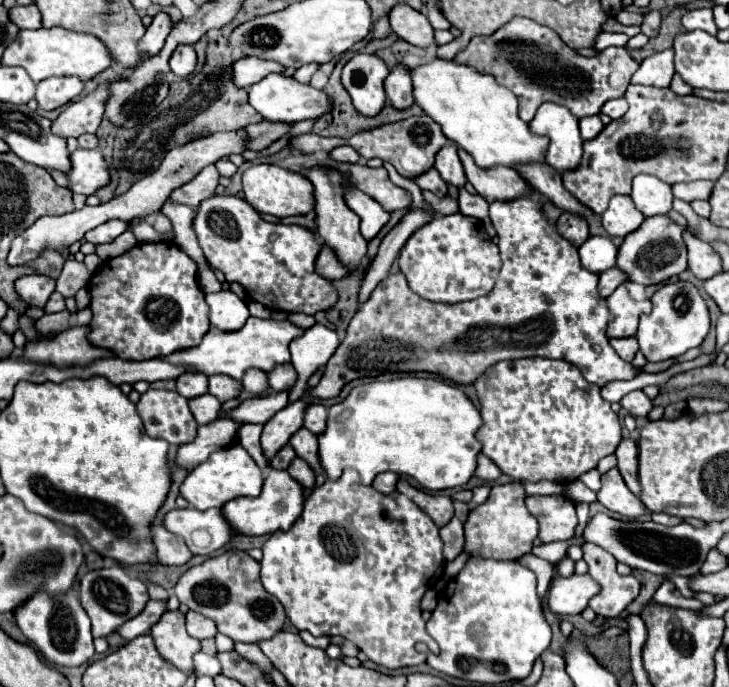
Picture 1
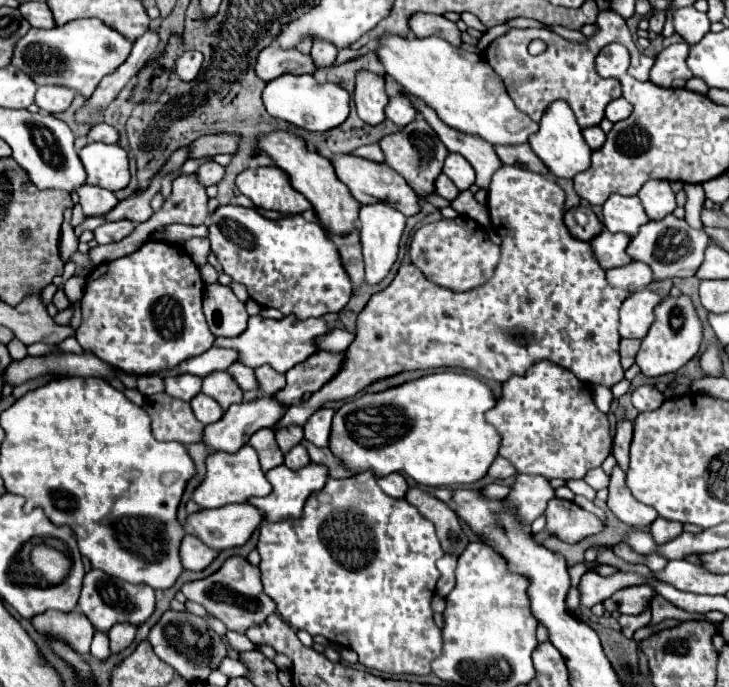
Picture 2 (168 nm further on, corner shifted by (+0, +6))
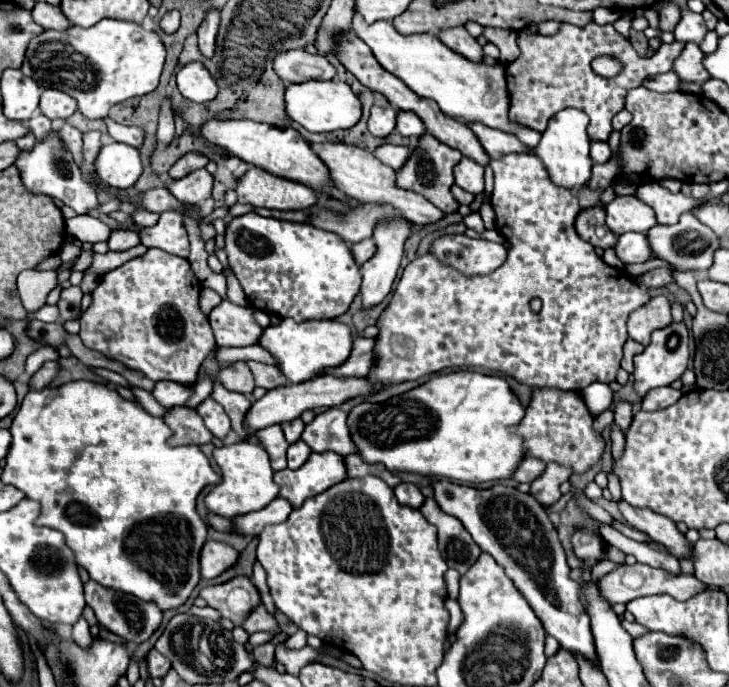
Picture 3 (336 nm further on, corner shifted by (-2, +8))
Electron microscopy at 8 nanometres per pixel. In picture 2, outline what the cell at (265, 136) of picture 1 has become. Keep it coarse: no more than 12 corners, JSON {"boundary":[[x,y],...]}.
{"boundary":[[204,136],[190,144],[188,158],[234,154],[236,136]]}

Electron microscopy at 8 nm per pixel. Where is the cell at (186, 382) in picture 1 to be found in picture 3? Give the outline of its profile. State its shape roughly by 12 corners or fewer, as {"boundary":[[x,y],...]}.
{"boundary":[[172,380],[156,382],[152,390],[164,408],[186,404],[194,388]]}

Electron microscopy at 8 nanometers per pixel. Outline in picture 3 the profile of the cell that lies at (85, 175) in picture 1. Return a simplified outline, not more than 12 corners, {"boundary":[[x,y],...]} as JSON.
{"boundary":[[112,142],[96,156],[96,174],[130,188],[142,174],[136,148]]}

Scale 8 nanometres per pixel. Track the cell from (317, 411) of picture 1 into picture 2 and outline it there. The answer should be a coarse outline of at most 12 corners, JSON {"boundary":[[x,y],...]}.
{"boundary":[[320,408],[304,424],[304,438],[318,448],[330,440],[334,410]]}

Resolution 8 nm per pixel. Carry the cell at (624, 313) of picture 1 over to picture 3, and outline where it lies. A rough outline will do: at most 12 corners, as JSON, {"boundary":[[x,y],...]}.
{"boundary":[[654,296],[628,316],[628,334],[646,346],[672,322],[668,298]]}

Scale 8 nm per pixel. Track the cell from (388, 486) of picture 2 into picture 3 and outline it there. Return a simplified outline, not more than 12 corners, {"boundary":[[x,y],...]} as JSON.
{"boundary":[[402,482],[394,488],[400,504],[420,508],[424,502],[416,484]]}

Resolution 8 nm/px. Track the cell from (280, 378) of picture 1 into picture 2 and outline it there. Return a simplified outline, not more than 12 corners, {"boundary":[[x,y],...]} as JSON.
{"boundary":[[270,366],[254,370],[258,386],[276,394],[286,386],[284,374]]}

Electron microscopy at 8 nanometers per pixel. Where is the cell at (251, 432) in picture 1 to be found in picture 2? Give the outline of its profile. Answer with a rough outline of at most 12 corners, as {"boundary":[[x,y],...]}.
{"boundary":[[274,430],[252,434],[264,472],[284,462]]}

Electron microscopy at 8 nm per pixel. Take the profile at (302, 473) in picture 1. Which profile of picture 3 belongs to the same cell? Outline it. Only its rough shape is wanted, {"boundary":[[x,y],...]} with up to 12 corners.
{"boundary":[[304,440],[288,448],[288,468],[300,468],[308,460],[310,446]]}

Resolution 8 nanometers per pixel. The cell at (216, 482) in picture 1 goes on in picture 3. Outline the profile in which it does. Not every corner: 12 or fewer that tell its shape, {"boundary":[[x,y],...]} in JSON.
{"boundary":[[242,440],[214,450],[222,470],[204,504],[232,518],[278,496],[266,450]]}

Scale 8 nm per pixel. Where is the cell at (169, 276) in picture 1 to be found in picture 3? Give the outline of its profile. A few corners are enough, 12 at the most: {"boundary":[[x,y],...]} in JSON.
{"boundary":[[160,248],[100,276],[80,318],[154,382],[194,384],[216,346],[186,258]]}

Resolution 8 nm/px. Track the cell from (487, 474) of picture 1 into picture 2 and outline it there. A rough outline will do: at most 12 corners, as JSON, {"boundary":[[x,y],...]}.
{"boundary":[[498,456],[488,470],[492,478],[516,476],[518,470],[506,460]]}

